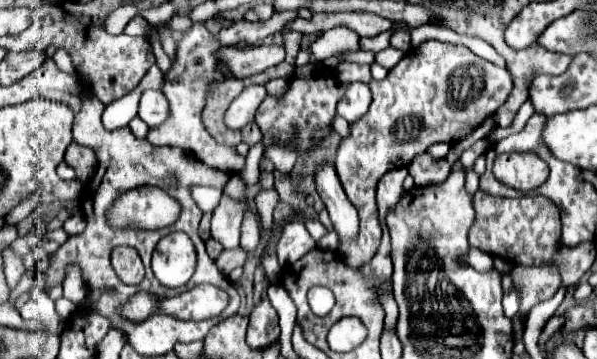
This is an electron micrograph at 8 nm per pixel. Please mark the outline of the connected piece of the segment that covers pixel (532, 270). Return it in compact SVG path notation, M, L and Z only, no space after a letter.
M546 263L541 267L523 267L515 265L513 267L513 283L519 285L521 289L521 309L513 317L515 321L515 337L519 339L523 335L523 321L533 305L539 301L551 299L555 291L561 285L561 276L555 265Z

